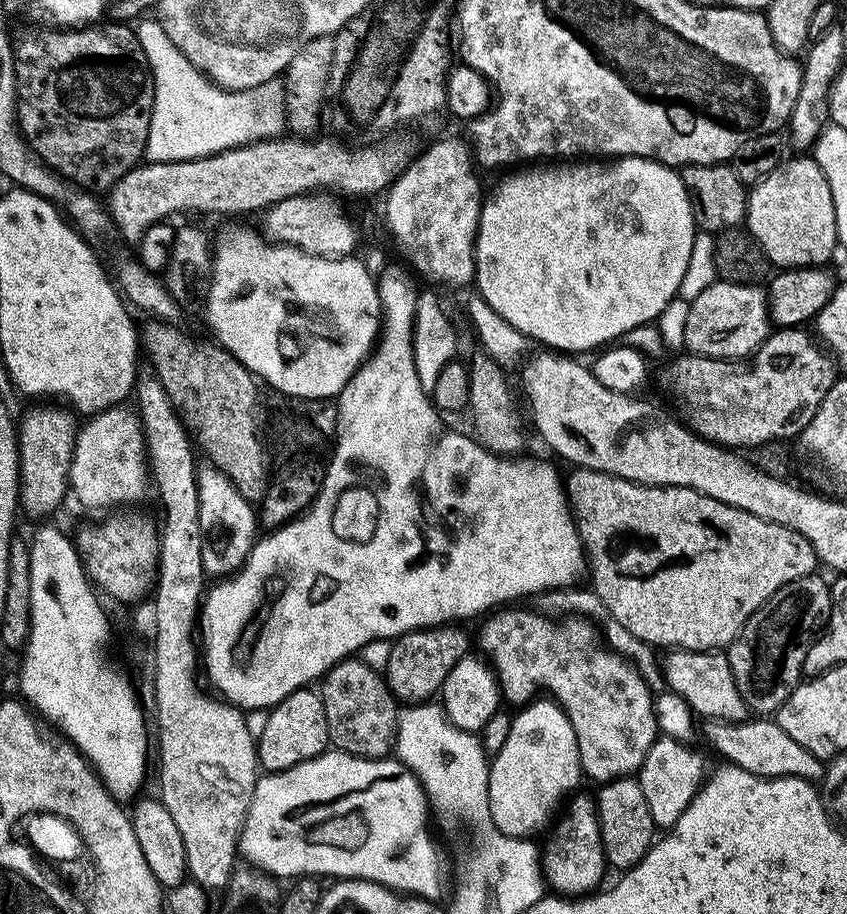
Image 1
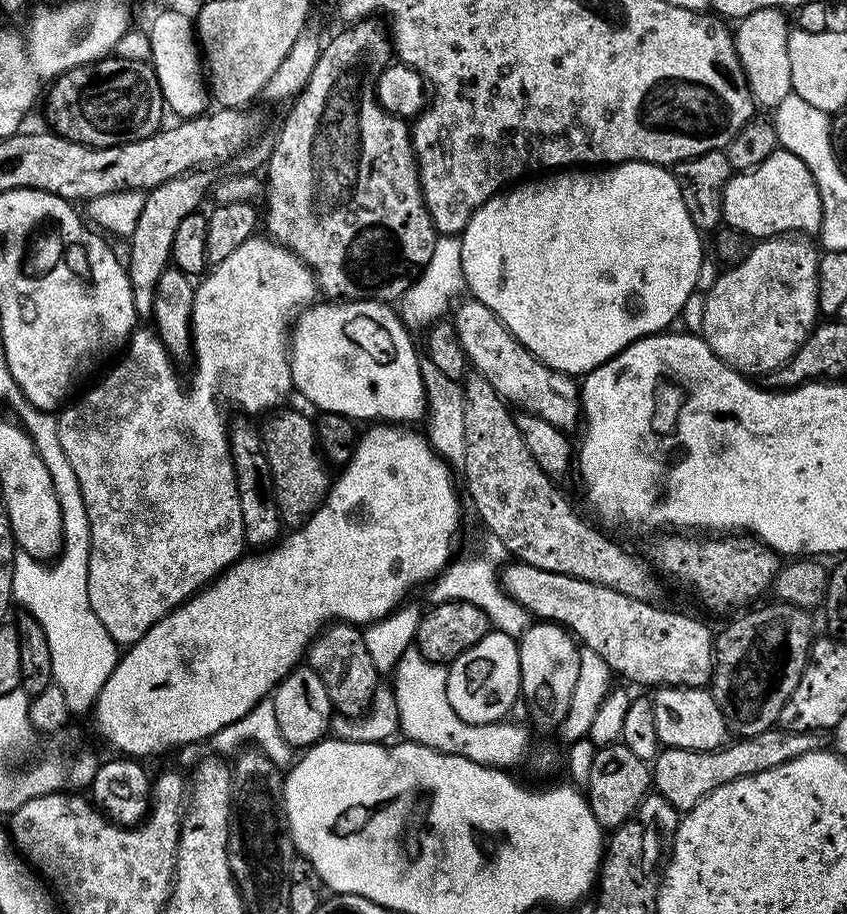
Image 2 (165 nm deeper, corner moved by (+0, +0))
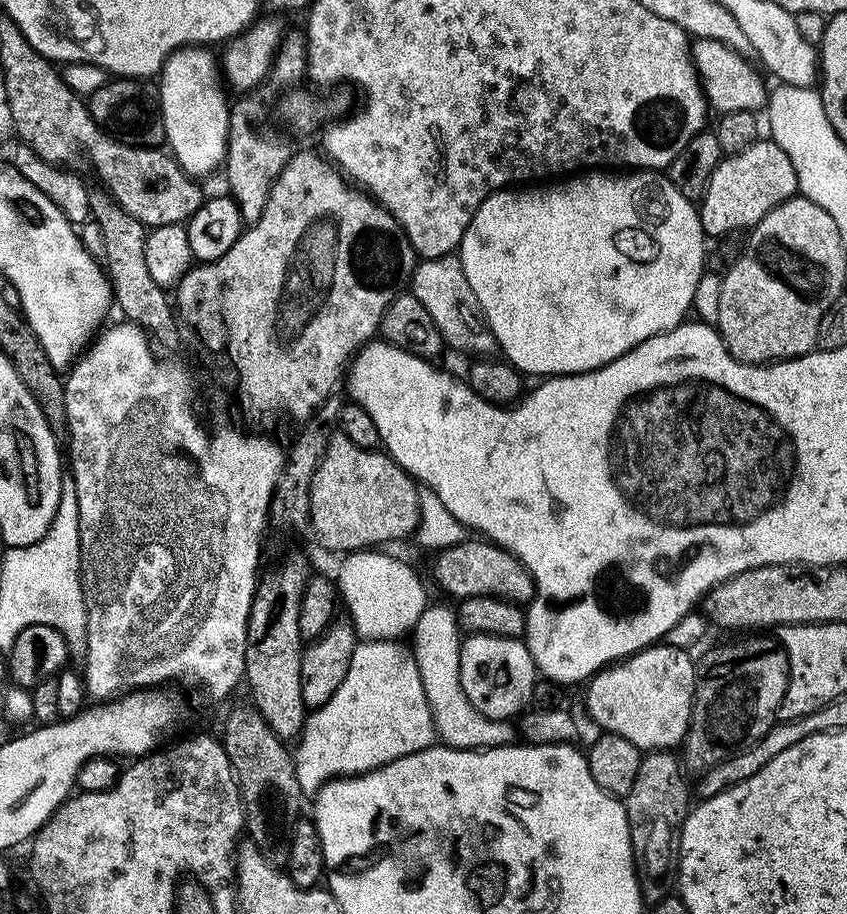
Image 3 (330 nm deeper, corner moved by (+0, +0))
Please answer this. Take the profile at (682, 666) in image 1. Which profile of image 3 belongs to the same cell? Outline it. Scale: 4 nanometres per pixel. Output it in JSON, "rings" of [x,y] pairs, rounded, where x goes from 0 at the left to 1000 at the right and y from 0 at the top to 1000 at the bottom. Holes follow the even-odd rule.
{"rings":[[[551,589],[541,596],[516,603],[512,611],[515,614],[510,617],[510,630],[516,641],[527,651],[538,652],[540,658],[549,656],[551,652],[588,652],[593,656],[603,656],[606,661],[619,663],[632,653],[633,640],[616,614],[580,591]]]}

